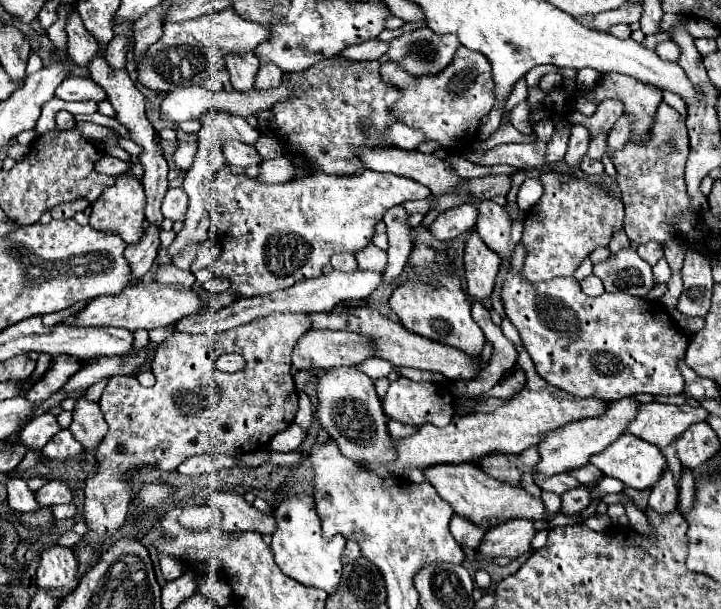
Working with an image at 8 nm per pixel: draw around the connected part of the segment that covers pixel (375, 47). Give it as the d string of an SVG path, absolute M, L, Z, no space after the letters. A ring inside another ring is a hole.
M371 39L359 45L351 45L341 51L341 59L345 61L373 61L379 59L387 51L387 43L379 39Z

